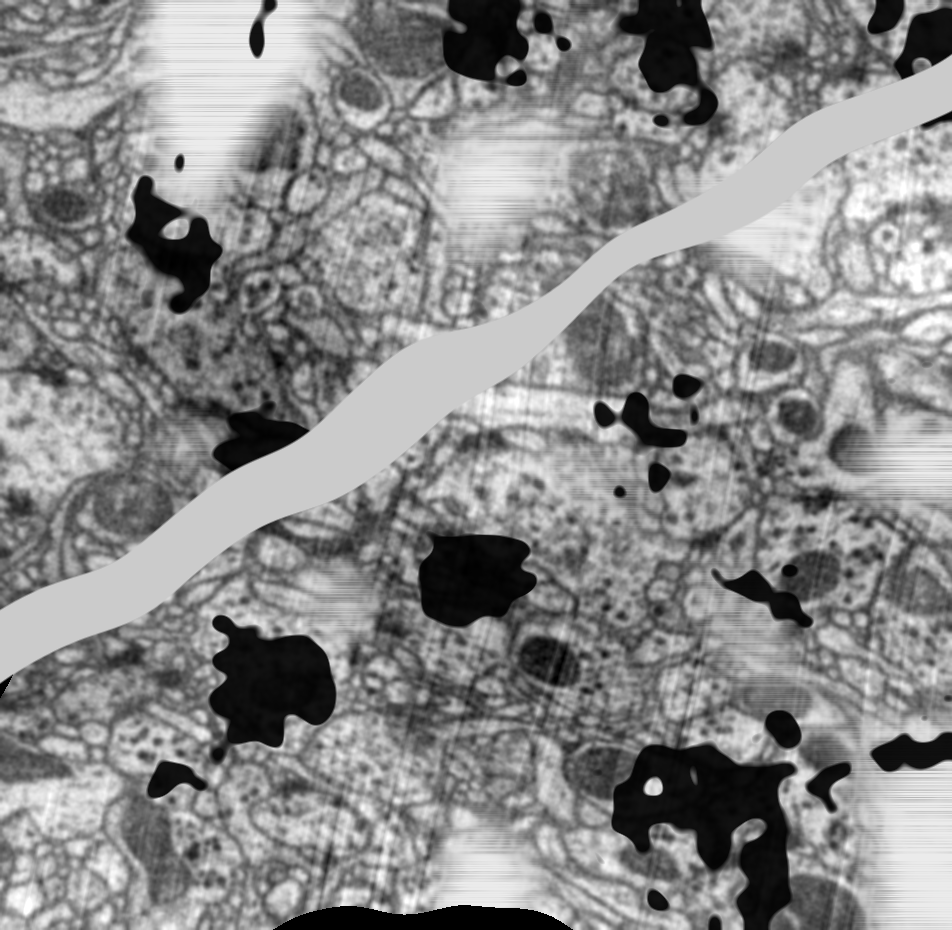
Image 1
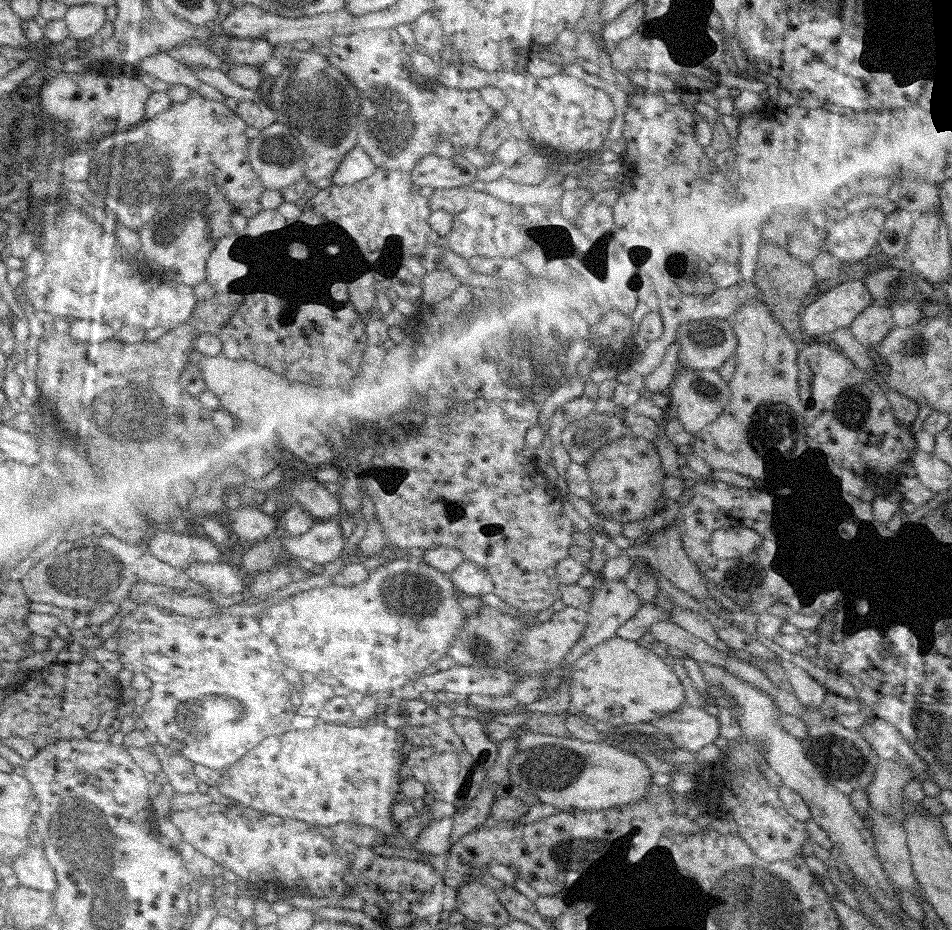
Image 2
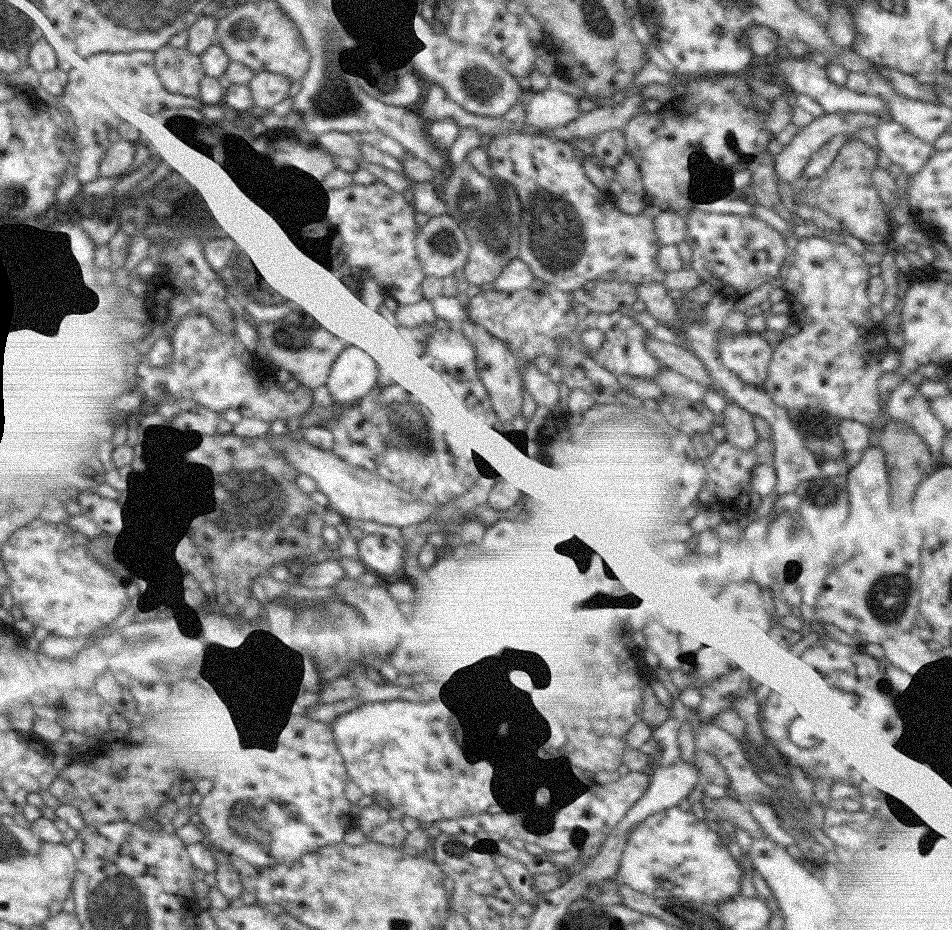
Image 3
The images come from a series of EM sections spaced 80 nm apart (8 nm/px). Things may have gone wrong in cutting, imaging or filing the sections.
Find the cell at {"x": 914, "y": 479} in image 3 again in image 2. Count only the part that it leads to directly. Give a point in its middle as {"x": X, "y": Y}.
{"x": 784, "y": 281}

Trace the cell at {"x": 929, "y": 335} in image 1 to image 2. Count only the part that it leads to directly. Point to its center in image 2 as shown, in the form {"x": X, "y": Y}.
{"x": 836, "y": 309}

